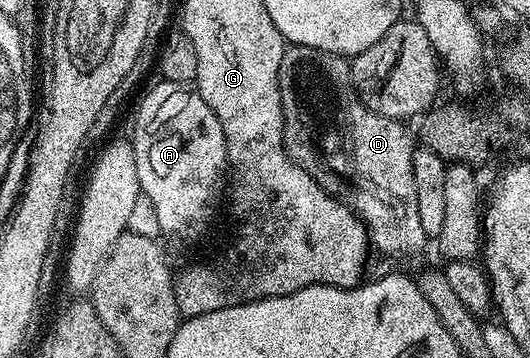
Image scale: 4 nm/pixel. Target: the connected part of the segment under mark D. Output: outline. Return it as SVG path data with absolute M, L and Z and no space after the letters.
M306 45L285 46L278 81L284 110L284 152L298 166L310 172L327 195L340 200L363 221L375 250L377 247L382 254L393 255L396 259L418 254L424 247L426 236L422 220L418 218L413 132L411 135L401 120L382 117L364 106L352 84L349 60L343 55L310 49Z

